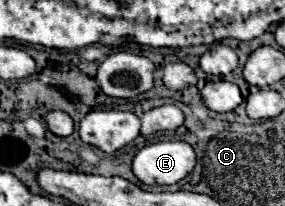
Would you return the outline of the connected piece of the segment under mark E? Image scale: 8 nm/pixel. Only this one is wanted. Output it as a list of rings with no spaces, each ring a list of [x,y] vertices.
[[[155,142],[137,152],[133,172],[143,184],[169,186],[191,174],[195,164],[195,150],[187,142]]]

